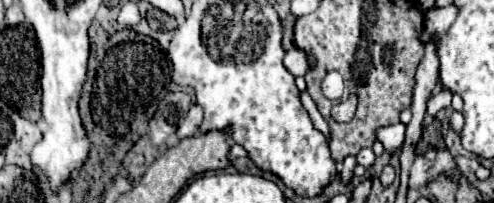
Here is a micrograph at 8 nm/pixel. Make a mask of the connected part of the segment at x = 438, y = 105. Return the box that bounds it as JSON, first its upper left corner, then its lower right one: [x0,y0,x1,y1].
[426,89,452,117]

